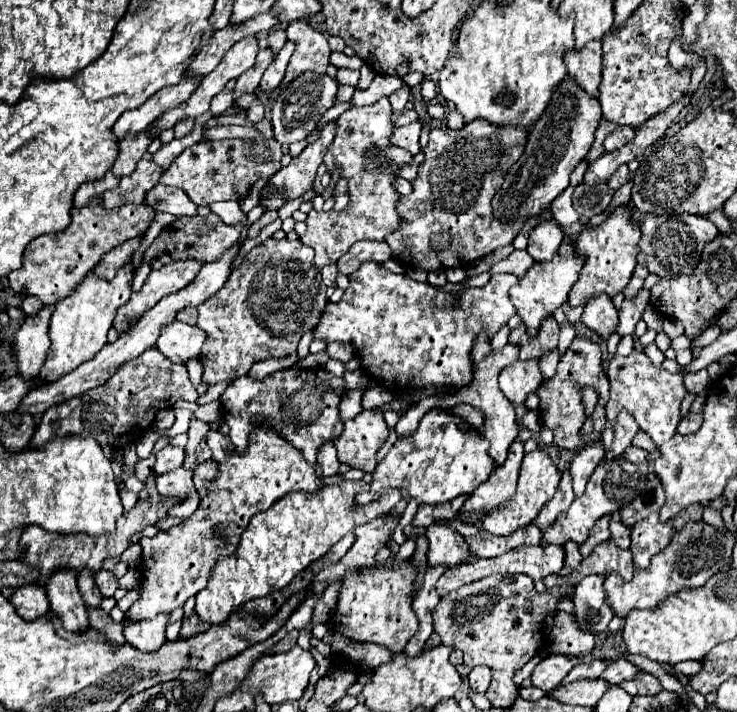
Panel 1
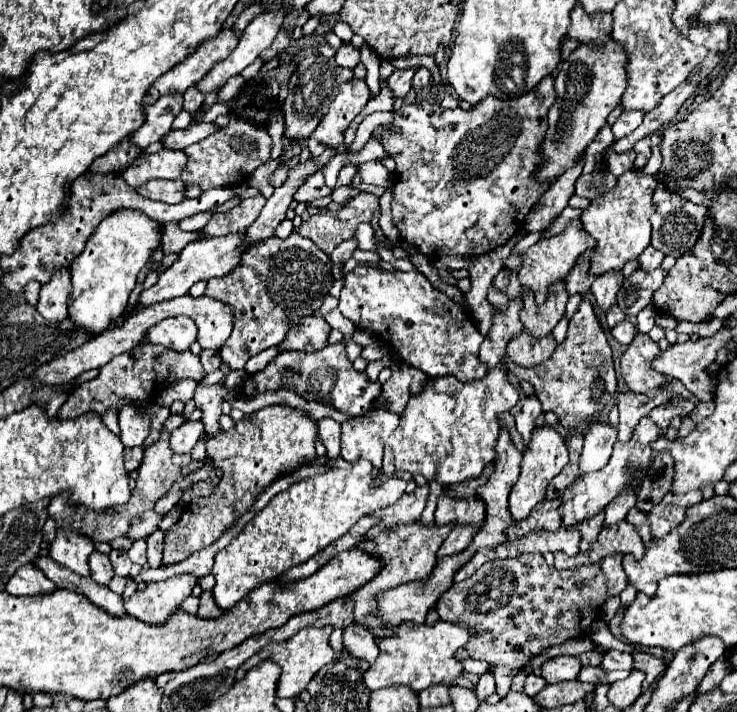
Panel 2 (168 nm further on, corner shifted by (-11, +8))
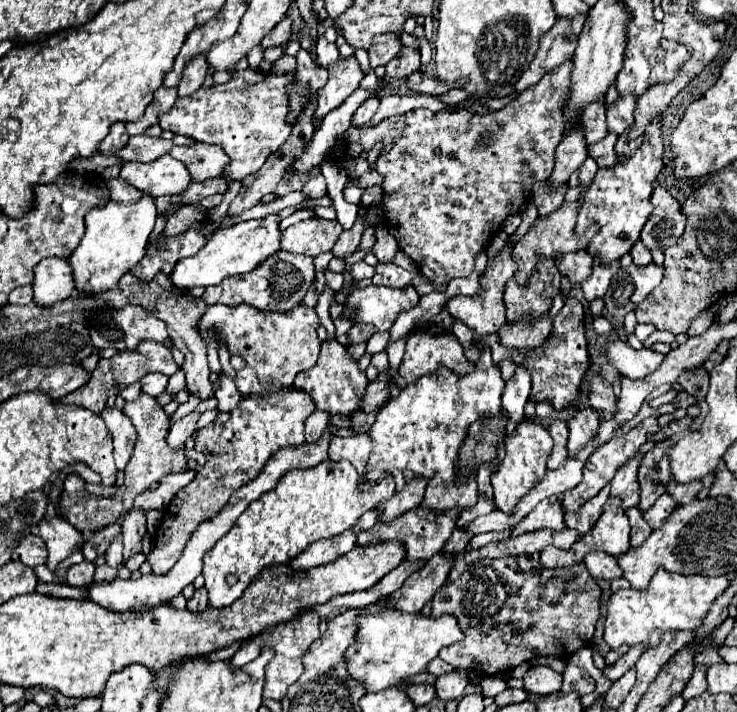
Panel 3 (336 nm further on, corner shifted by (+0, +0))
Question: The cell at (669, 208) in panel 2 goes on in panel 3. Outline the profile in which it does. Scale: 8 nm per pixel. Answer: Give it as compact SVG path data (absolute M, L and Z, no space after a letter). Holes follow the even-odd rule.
M659 184L653 190L651 202L655 208L653 208L649 220L645 222L643 230L641 230L641 240L647 248L673 246L685 228L685 216L679 212L681 206Z

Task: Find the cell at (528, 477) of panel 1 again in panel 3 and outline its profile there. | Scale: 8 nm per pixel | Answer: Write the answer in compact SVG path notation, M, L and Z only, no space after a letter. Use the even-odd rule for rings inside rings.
M523 420L517 426L517 432L511 432L509 436L505 436L505 458L499 462L497 470L491 476L491 486L493 486L493 492L495 492L495 504L501 512L509 514L515 508L515 504L547 472L545 462L551 454L551 448L553 448L553 440L549 436L549 432L533 420Z

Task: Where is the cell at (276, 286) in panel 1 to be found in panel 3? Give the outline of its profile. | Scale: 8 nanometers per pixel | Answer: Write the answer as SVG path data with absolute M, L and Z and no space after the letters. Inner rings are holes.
M279 250L275 256L267 258L263 264L259 264L253 272L247 272L245 276L229 276L229 280L223 280L217 286L207 286L203 292L203 302L207 306L213 304L251 304L259 310L277 310L277 312L289 312L297 304L303 302L303 296L307 288L315 280L315 266L313 258L291 254Z

